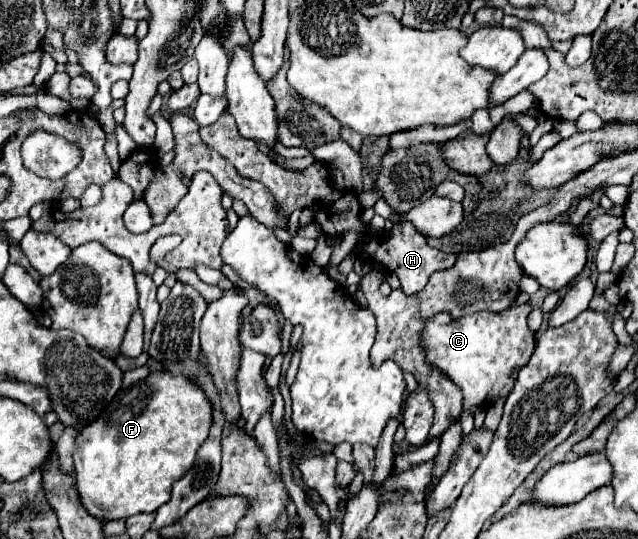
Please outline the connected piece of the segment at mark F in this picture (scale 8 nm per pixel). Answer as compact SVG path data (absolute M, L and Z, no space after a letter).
M150 372L148 378L118 390L110 406L90 426L78 430L74 450L74 472L80 504L90 516L108 520L124 520L140 512L156 512L158 506L170 500L172 484L190 470L196 458L196 450L208 438L212 424L212 402L198 384L184 376L172 376L170 372Z

